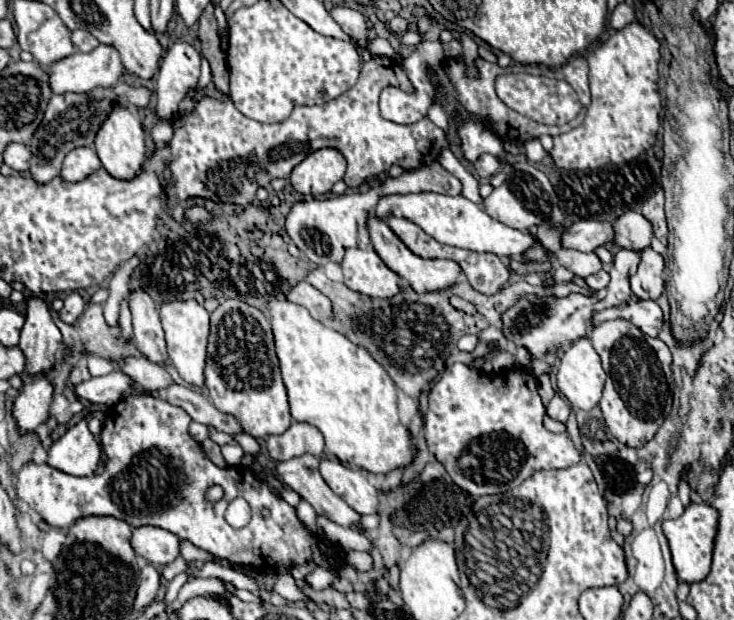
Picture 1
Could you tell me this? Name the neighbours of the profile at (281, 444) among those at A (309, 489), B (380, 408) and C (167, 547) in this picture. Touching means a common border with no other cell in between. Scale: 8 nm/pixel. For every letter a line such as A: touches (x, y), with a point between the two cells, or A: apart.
A: touches (298, 457)
B: touches (316, 428)
C: apart

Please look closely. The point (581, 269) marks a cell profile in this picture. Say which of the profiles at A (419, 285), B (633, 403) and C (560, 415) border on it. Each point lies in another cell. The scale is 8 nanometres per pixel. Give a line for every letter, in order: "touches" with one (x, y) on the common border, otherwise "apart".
A: apart
B: apart
C: apart

